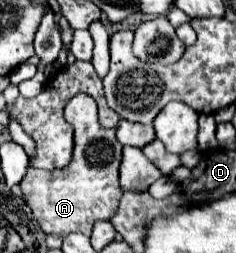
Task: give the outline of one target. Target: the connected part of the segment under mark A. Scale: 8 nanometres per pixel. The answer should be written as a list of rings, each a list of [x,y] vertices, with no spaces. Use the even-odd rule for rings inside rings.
[[[77,94],[65,106],[65,120],[75,128],[75,150],[73,160],[67,168],[39,170],[29,168],[21,182],[21,190],[29,202],[33,218],[39,222],[45,234],[67,236],[71,232],[81,232],[91,236],[91,228],[97,220],[111,220],[117,212],[123,190],[119,186],[119,164],[121,150],[115,136],[115,128],[103,128],[97,118],[97,104],[91,96]]]

